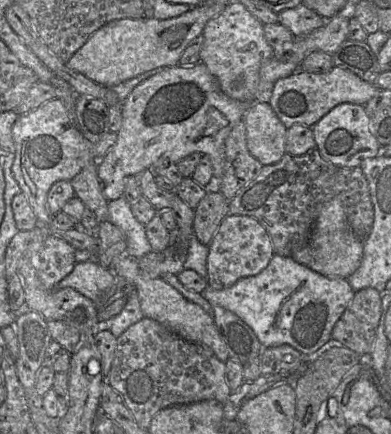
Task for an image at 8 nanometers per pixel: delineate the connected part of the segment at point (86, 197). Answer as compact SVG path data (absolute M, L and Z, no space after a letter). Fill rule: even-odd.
M90 160L70 183L75 196L94 213L98 223L108 221L108 201L101 190L96 161Z

